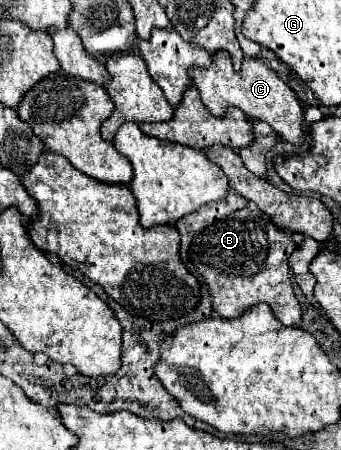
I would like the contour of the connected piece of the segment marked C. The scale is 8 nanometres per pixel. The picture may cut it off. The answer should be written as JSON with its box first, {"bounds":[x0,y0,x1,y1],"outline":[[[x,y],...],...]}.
{"bounds":[190,50,304,146],"outline":[[[222,50],[214,54],[212,64],[206,70],[194,68],[190,76],[198,88],[202,102],[214,116],[220,118],[228,112],[228,108],[240,108],[248,118],[268,122],[286,142],[296,146],[304,144],[304,112],[296,92],[264,62],[248,58],[242,62],[242,70],[236,72],[232,68],[230,56]]]}

